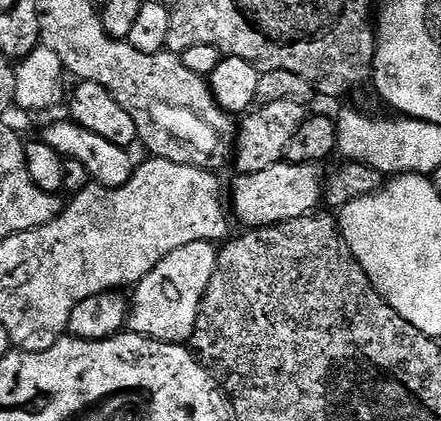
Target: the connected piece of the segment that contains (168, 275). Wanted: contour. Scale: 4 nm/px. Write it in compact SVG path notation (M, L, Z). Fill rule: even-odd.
M208 241L188 243L188 247L179 247L172 255L160 259L139 285L133 286L134 298L131 296L128 301L126 329L152 341L167 341L170 345L189 342L194 336L200 303L208 291L217 262L218 249Z

